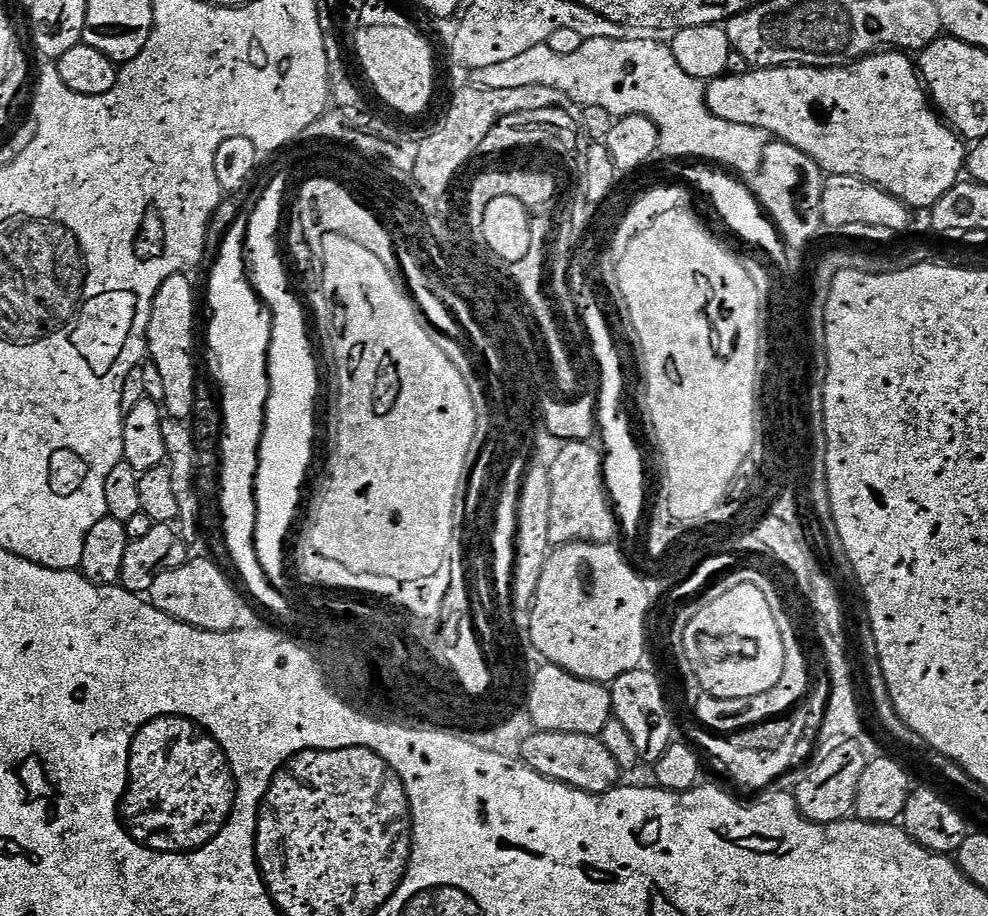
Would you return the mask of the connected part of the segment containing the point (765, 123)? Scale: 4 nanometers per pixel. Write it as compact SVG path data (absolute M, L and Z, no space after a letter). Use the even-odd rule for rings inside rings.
M881 50L872 53L870 56L862 56L859 60L841 63L839 66L785 64L782 68L756 68L755 70L746 70L750 72L740 72L737 76L732 76L733 74L719 76L710 84L710 107L713 113L724 120L729 120L735 124L763 128L765 132L774 136L776 134L775 137L806 151L825 169L831 170L833 173L858 176L862 180L867 180L871 184L878 184L881 188L887 189L892 196L899 197L914 210L919 210L919 208L928 210L933 204L937 204L942 198L942 194L946 194L946 190L953 188L961 179L966 168L966 147L964 148L965 141L958 135L955 127L948 125L947 128L940 121L940 118L942 119L941 113L930 103L929 93L922 83L922 76L917 65L914 63L913 57L911 60L908 56L911 55L904 50Z

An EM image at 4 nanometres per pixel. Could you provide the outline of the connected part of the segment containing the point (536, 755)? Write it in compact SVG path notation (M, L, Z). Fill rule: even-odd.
M536 730L528 736L523 747L523 763L551 780L558 780L587 792L609 792L621 783L622 771L618 760L600 736Z

